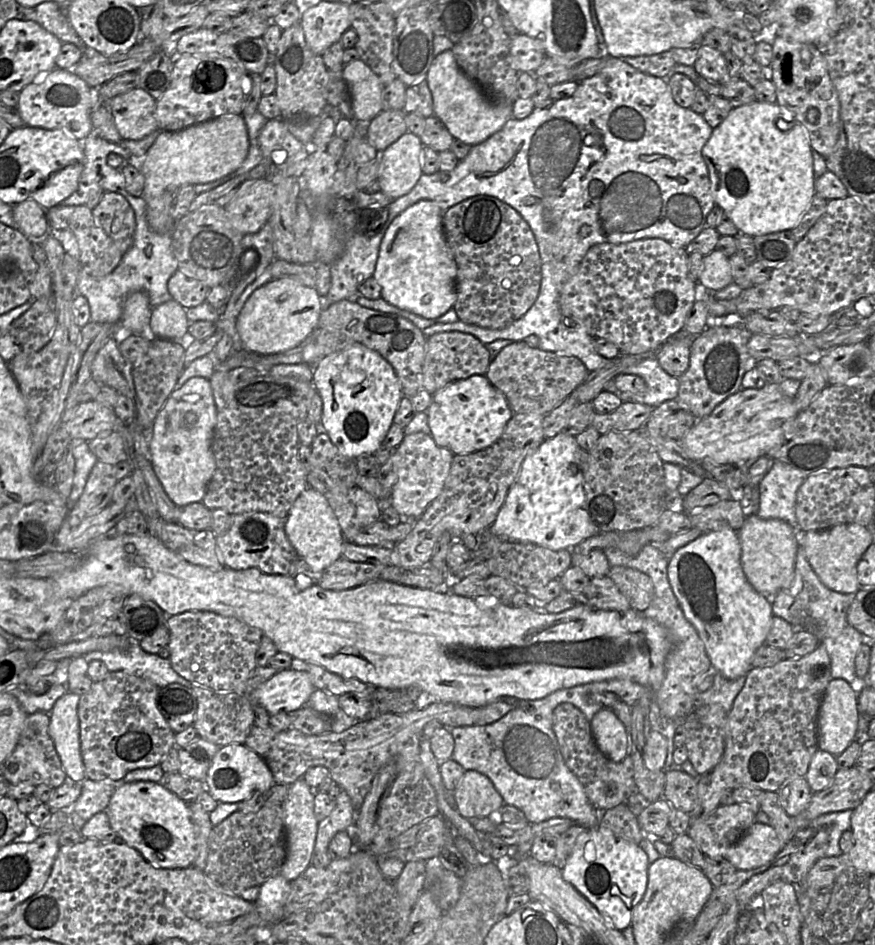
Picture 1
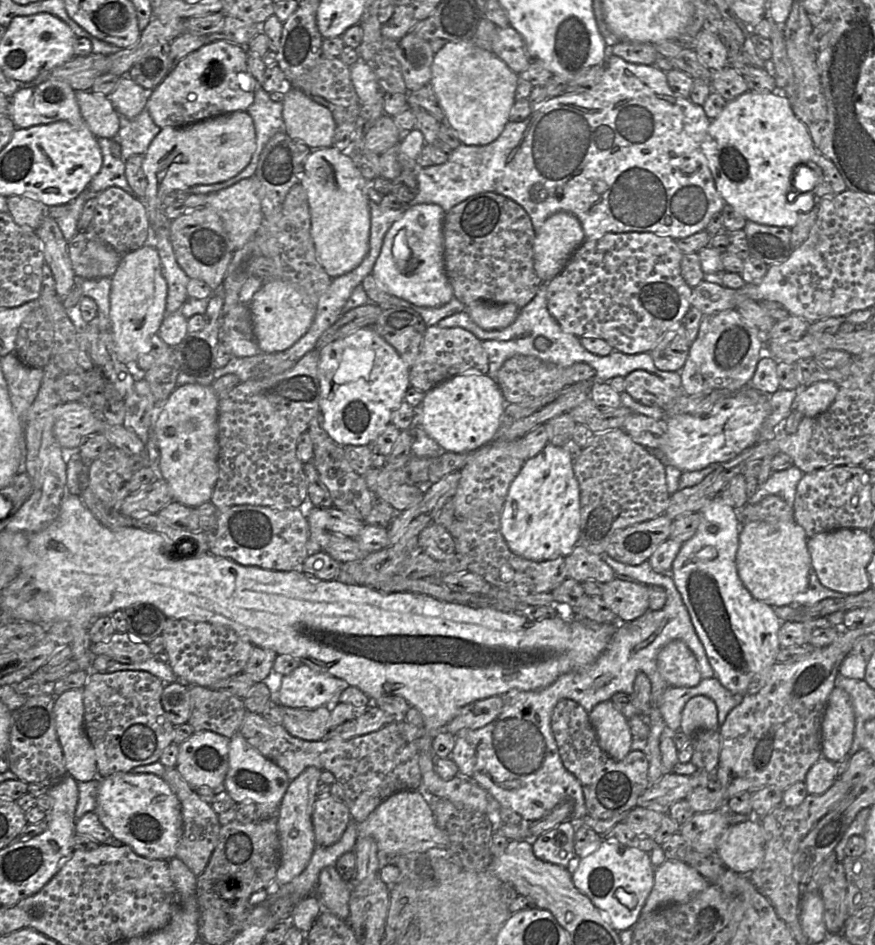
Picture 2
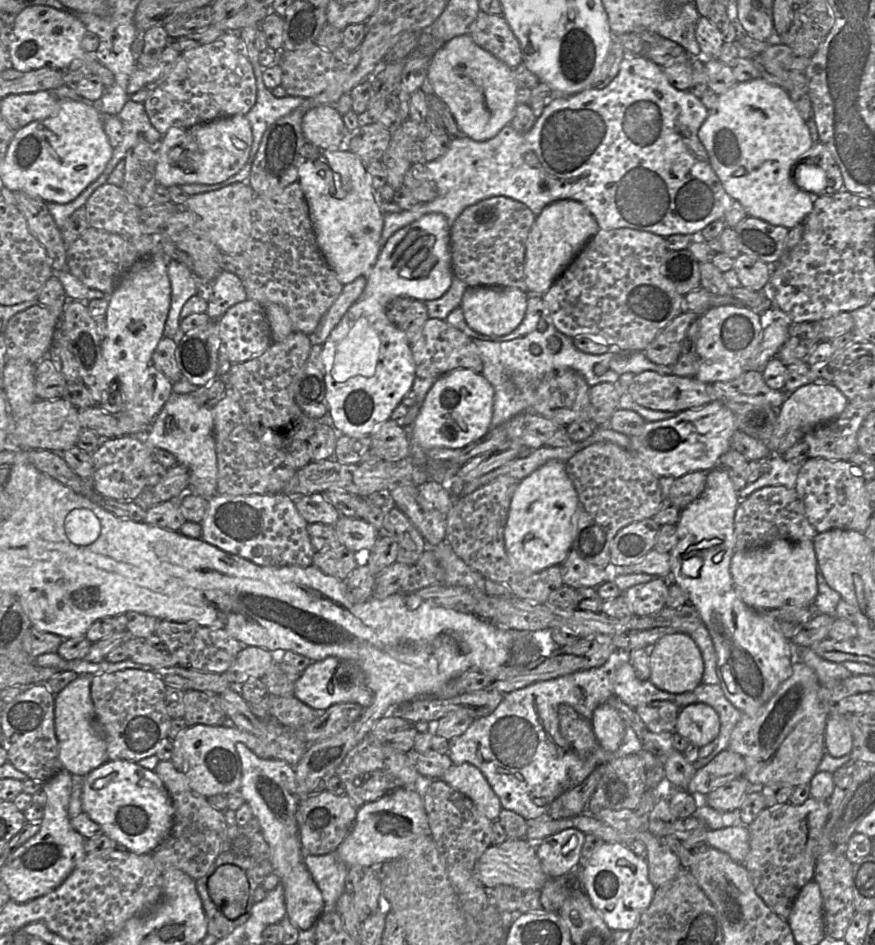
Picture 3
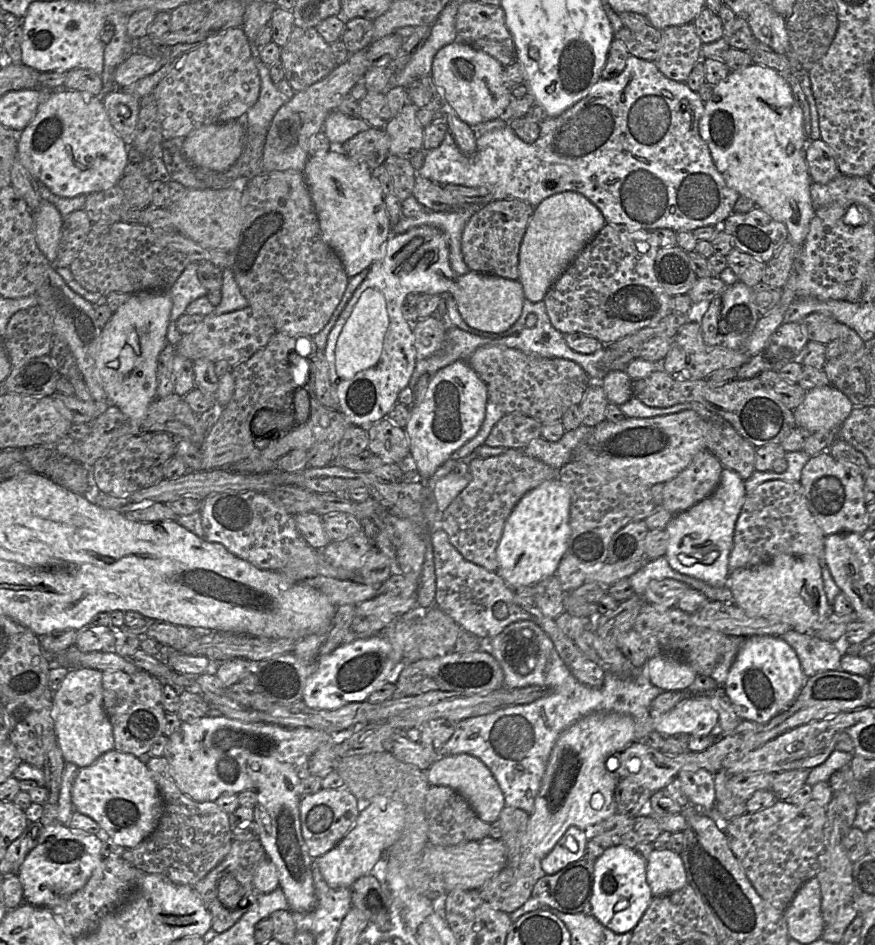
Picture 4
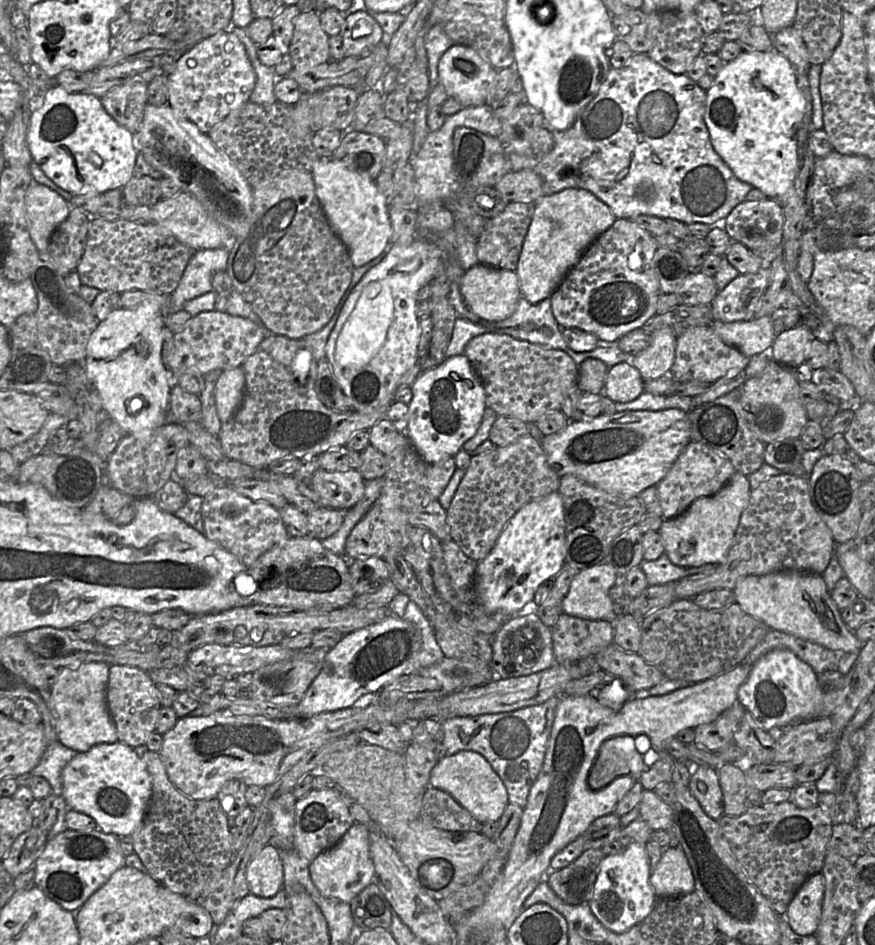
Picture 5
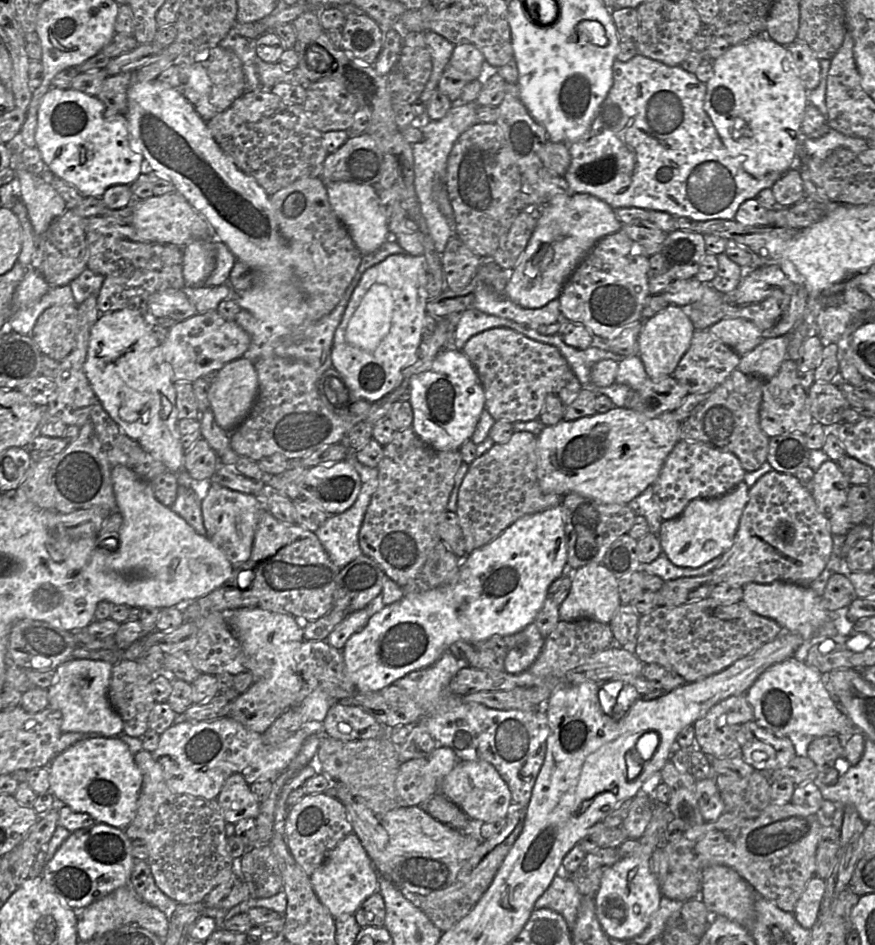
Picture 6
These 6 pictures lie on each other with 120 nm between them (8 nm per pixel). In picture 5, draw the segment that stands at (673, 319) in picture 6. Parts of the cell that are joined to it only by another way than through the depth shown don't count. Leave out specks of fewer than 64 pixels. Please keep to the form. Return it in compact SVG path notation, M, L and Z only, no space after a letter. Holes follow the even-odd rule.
M670 328L656 330L651 337L649 347L632 359L645 381L669 374L675 360L677 336Z

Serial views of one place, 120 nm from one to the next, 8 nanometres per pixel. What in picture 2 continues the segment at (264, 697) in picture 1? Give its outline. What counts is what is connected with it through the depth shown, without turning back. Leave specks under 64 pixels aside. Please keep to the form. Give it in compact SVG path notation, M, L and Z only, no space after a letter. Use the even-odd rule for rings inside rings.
M302 663L281 678L276 701L281 706L315 709L330 704L348 686L345 680Z

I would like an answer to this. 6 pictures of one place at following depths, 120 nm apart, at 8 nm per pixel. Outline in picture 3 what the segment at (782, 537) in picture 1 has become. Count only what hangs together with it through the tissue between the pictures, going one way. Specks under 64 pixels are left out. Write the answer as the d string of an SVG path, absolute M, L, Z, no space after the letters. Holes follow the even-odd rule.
M776 539L771 543L736 551L730 573L743 602L752 609L811 606L818 593L817 558L813 540Z

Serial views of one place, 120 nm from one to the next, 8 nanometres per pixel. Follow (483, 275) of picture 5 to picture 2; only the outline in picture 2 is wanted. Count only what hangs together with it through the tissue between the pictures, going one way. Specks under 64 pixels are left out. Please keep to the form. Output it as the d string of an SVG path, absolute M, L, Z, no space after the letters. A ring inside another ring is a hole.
M473 302L466 312L479 327L484 330L501 330L510 326L517 318L520 308L513 303L492 304Z

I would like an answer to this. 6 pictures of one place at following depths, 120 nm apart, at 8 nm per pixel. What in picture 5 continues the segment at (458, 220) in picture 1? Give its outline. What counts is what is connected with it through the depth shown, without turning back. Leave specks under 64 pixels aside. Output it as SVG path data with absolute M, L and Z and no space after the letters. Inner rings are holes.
M510 202L505 209L487 222L477 237L478 263L503 270L516 271L523 242L535 209L535 203Z

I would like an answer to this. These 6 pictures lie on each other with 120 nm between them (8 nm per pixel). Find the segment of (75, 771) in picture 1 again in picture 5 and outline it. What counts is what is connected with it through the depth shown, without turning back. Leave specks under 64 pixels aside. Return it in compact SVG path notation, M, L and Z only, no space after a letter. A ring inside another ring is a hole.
M84 662L76 667L60 668L57 681L50 688L58 740L77 753L86 752L96 744L118 740L106 701L109 666L104 662Z

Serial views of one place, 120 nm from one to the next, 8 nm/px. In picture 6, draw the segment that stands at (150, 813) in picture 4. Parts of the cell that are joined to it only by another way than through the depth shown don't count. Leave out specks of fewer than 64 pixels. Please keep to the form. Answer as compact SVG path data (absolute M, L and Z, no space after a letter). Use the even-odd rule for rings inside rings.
M119 737L81 740L56 755L49 764L49 792L58 804L88 813L96 823L126 829L136 815L142 773L129 747Z

